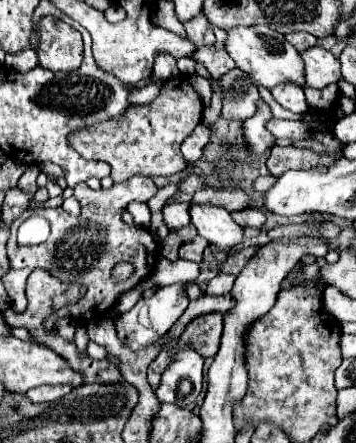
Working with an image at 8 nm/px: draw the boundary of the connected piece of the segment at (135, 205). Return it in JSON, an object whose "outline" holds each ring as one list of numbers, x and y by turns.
{"outline":[[130,202,130,206,128,206,126,210,132,214,136,226,144,226,144,228,150,226,150,222,152,222,152,214,150,214,148,204,144,204,144,202]]}

